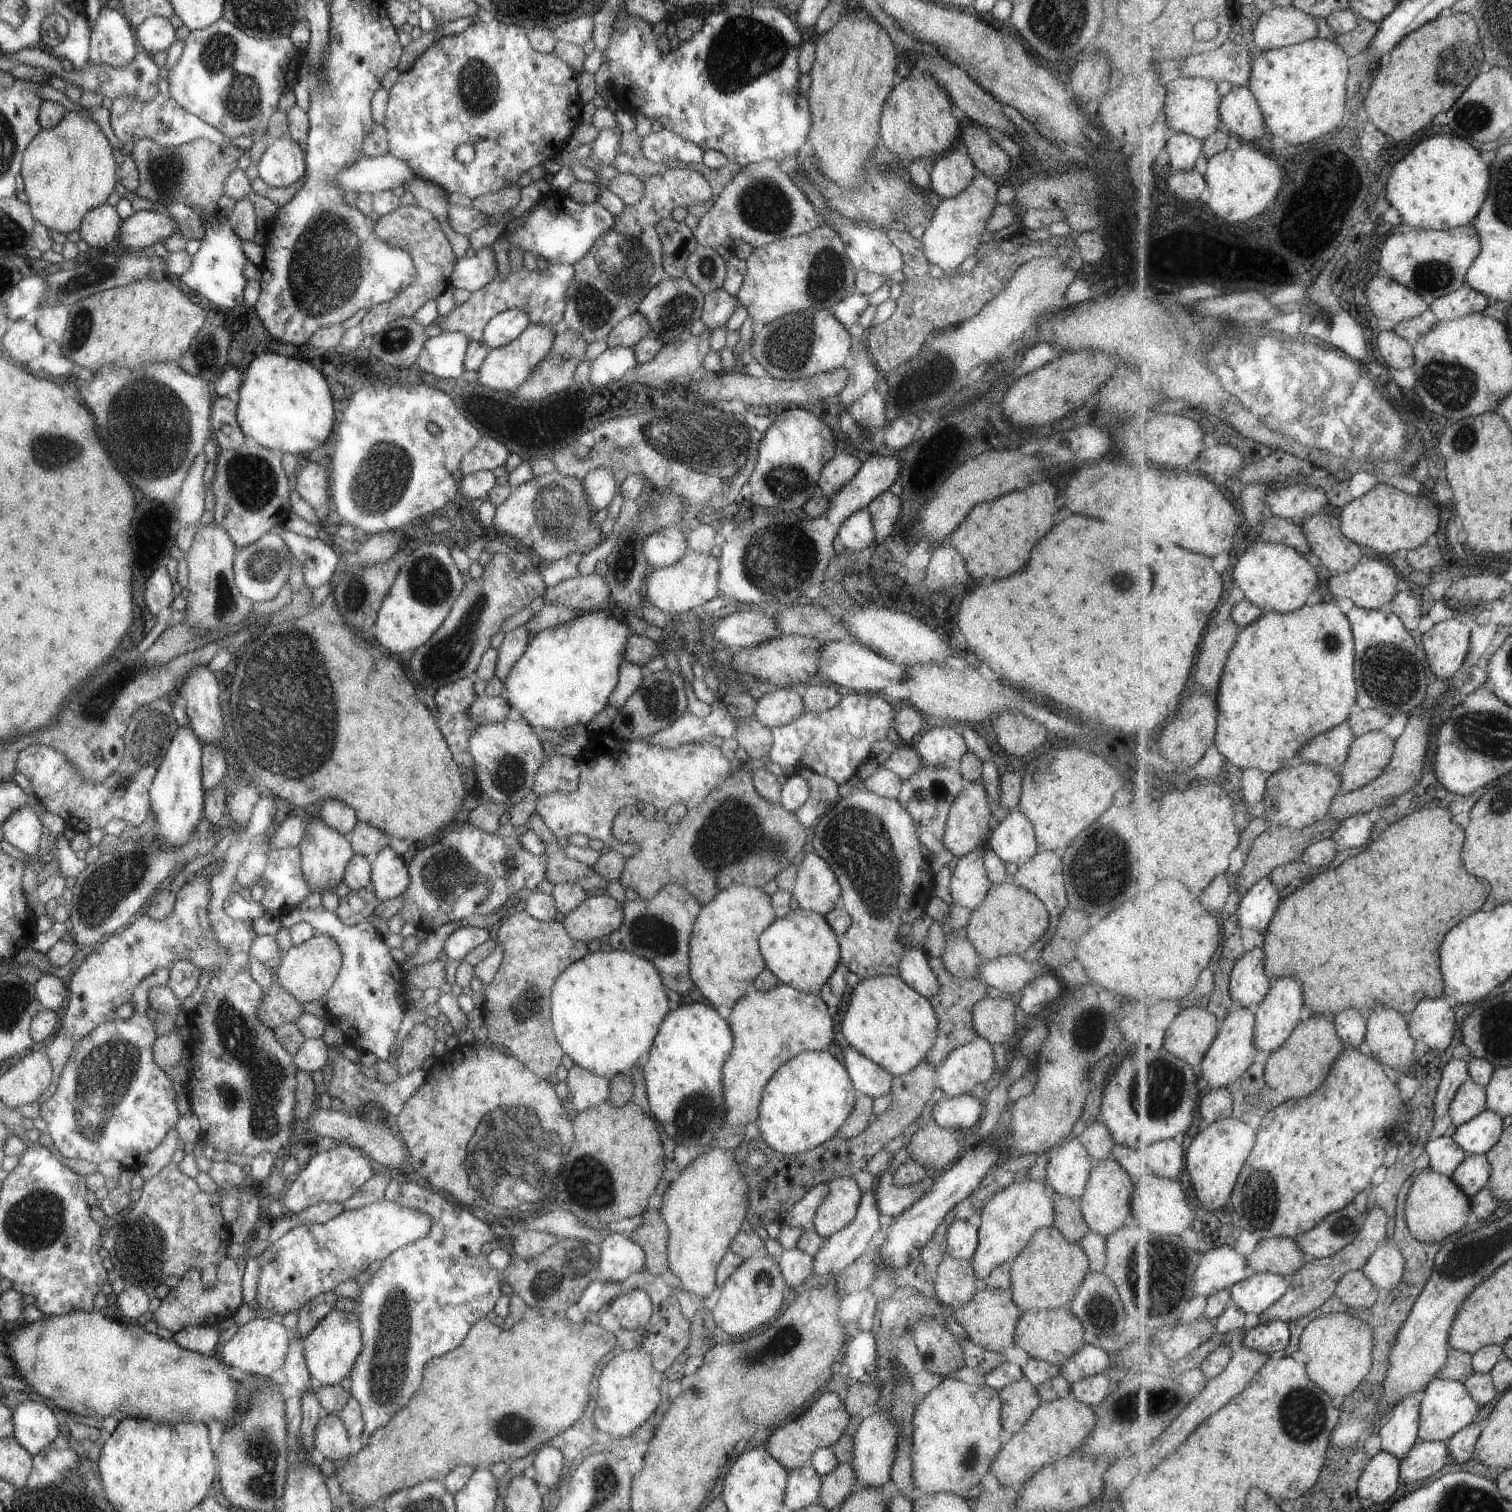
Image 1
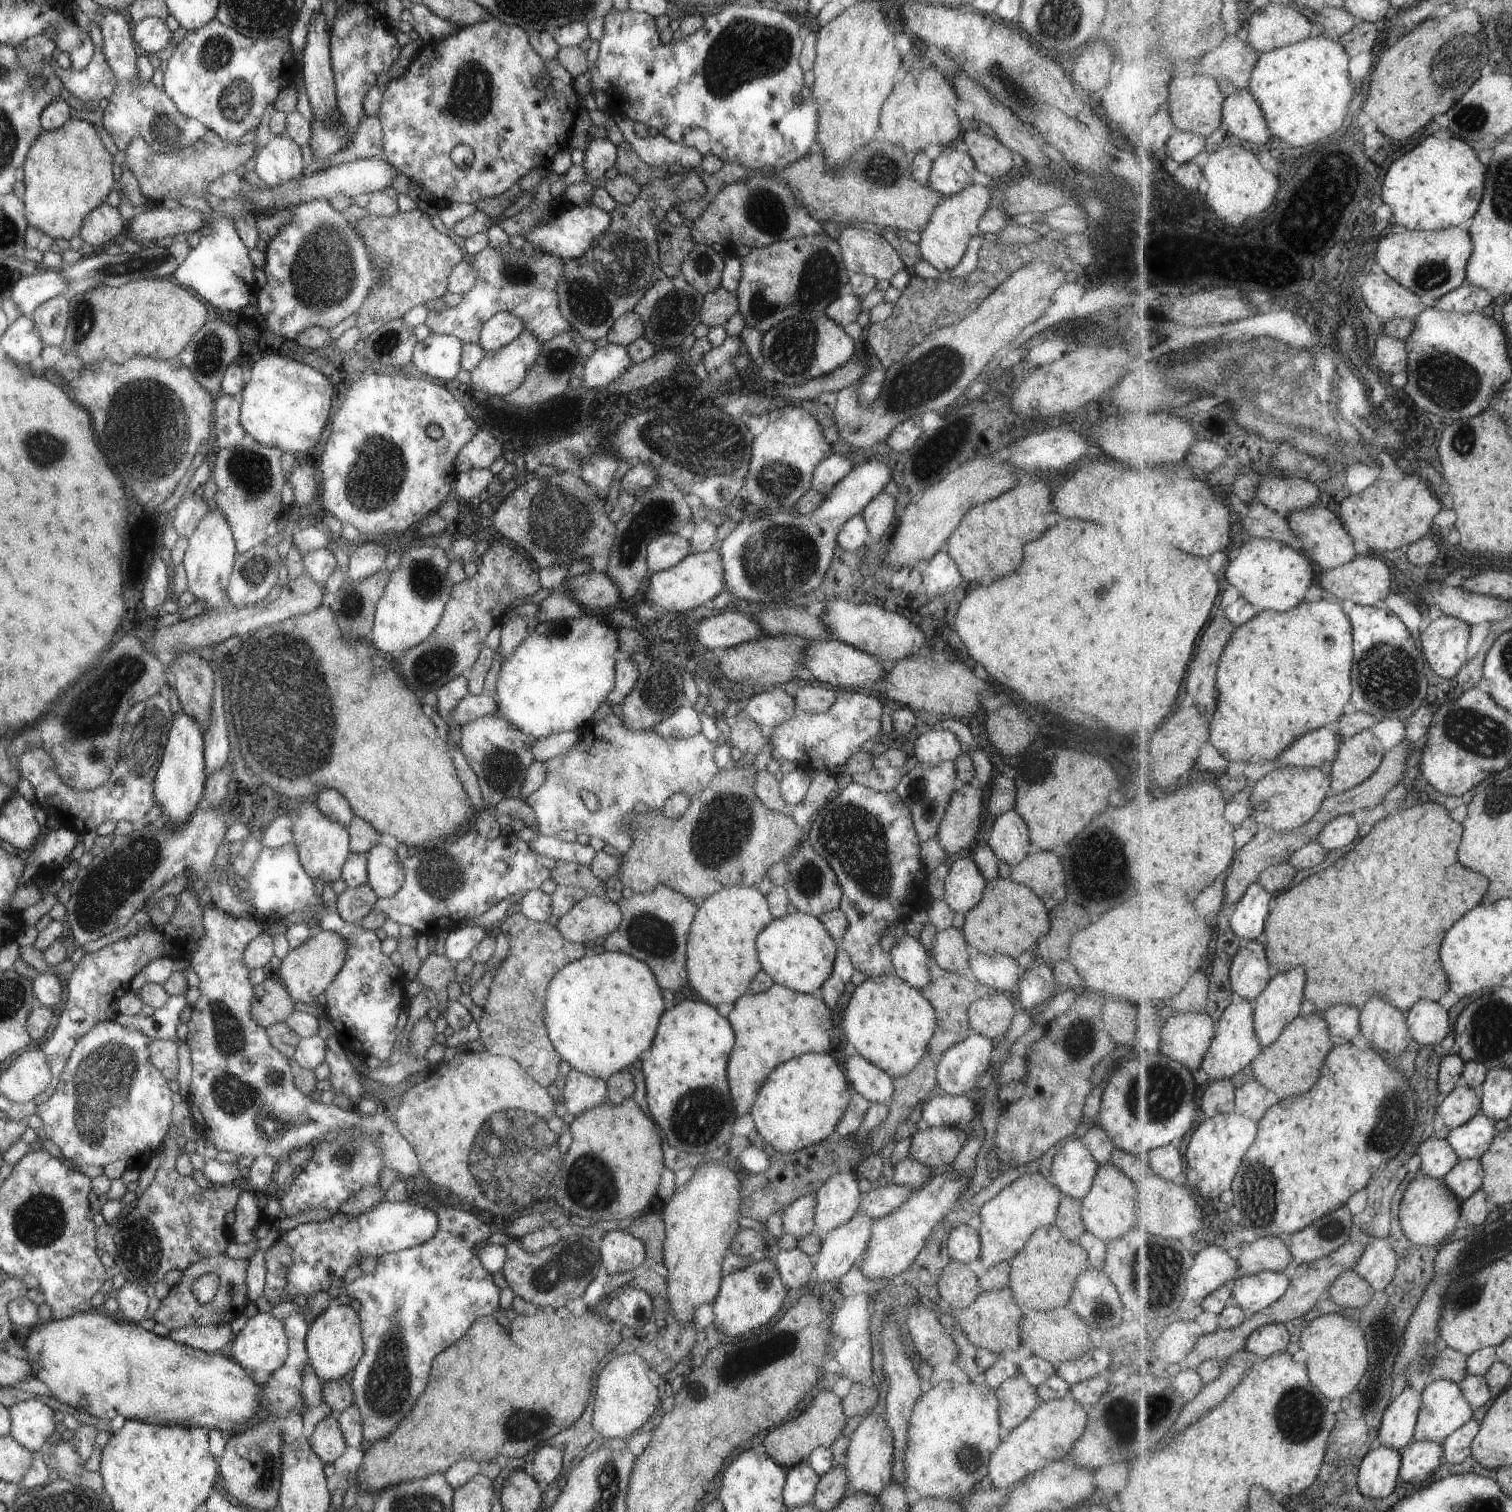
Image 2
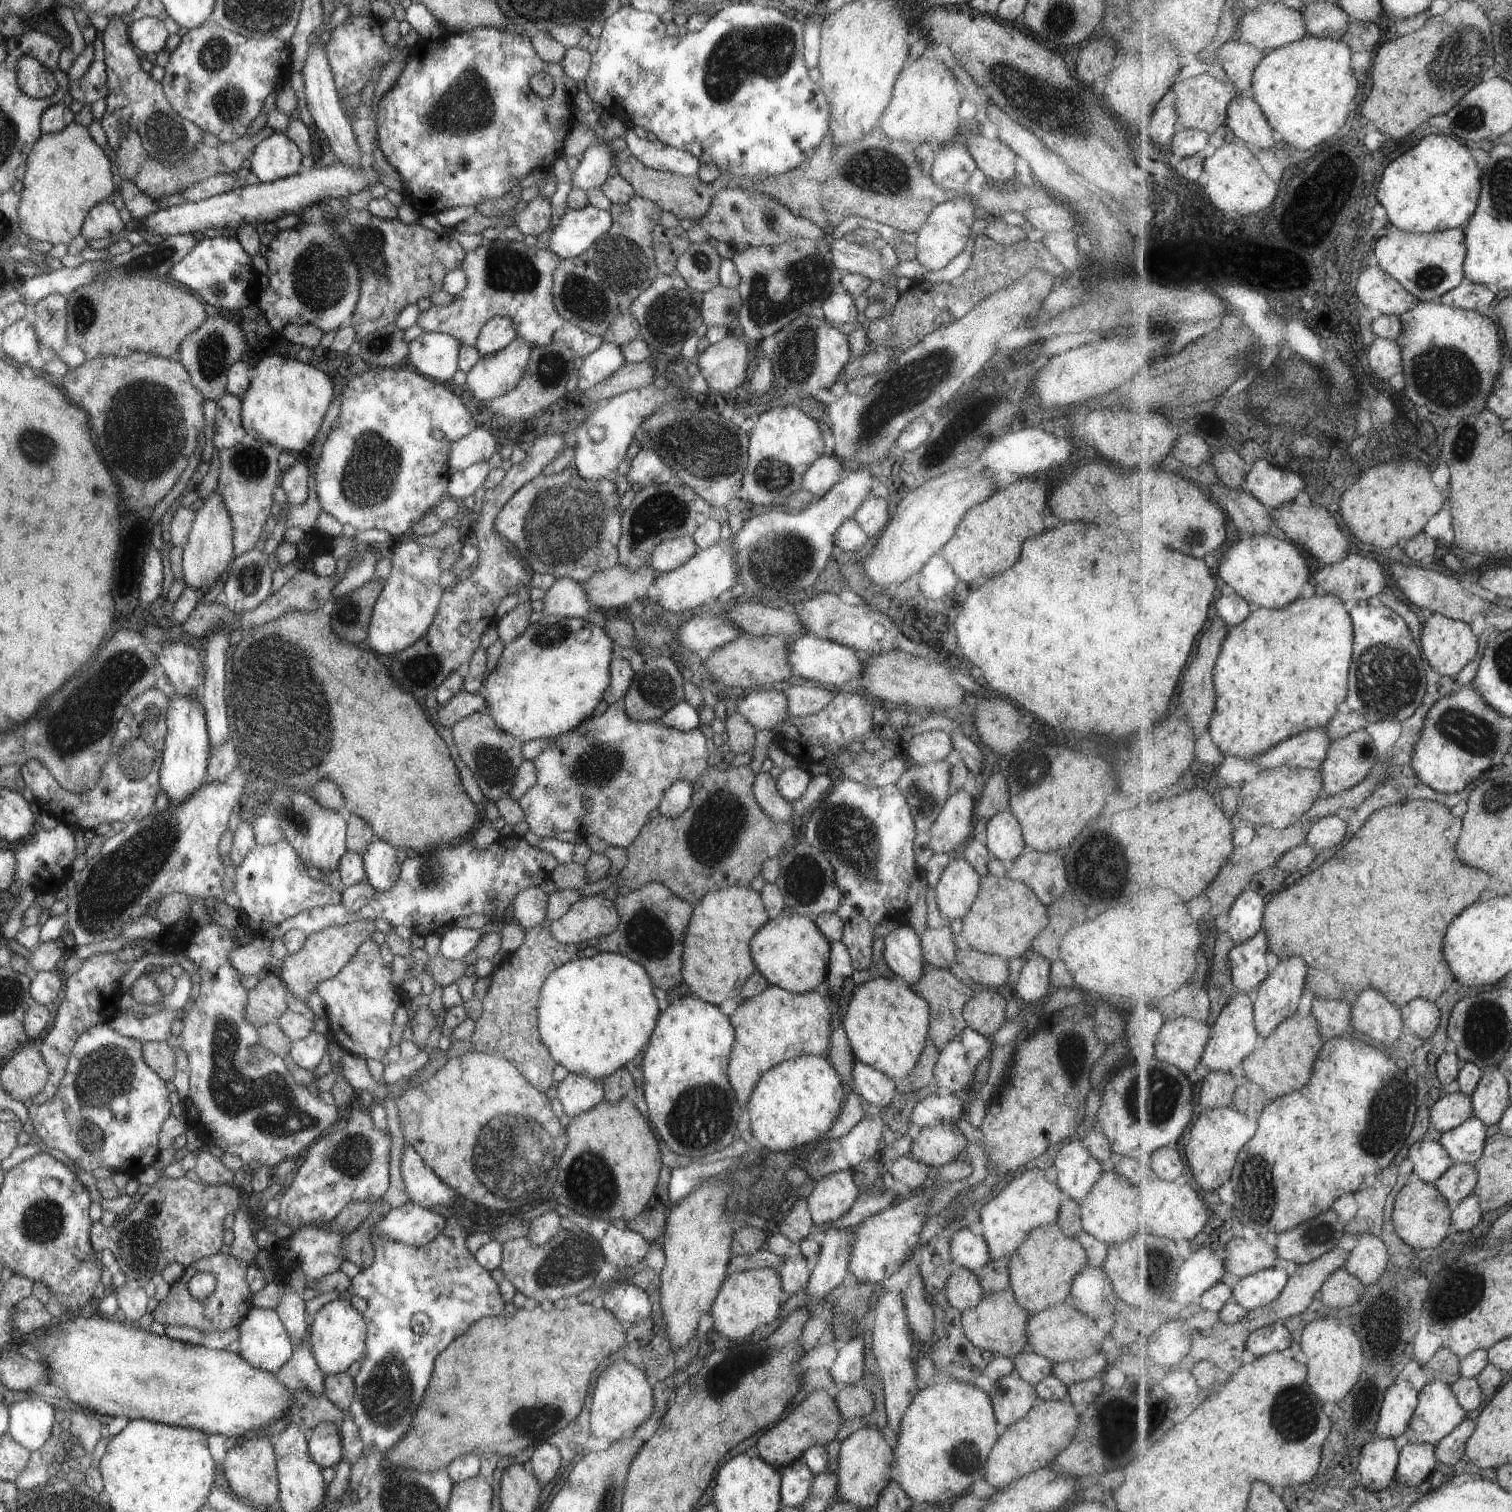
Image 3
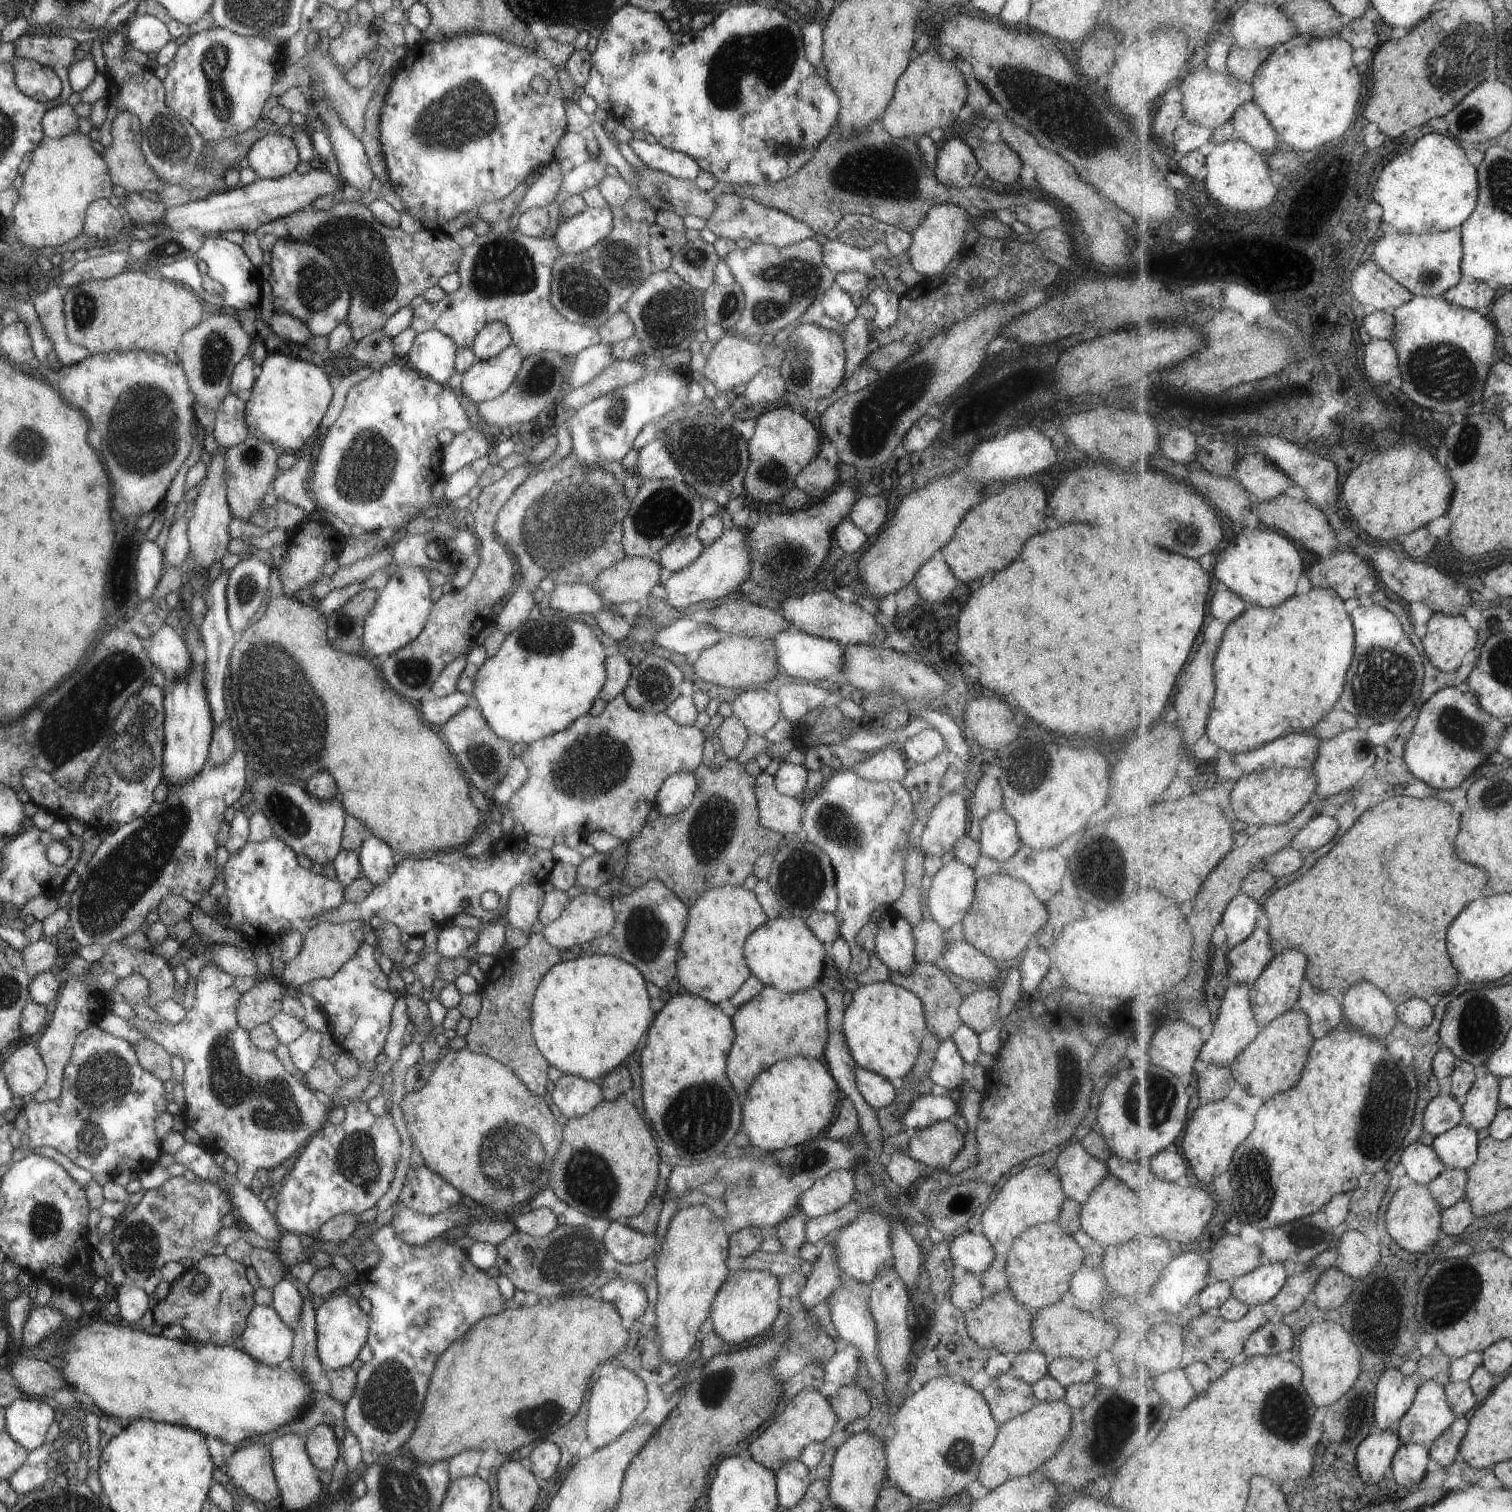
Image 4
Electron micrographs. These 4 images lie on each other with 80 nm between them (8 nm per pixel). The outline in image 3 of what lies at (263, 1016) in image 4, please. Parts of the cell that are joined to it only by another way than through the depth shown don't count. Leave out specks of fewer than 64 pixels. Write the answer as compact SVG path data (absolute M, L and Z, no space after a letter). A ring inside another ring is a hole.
M266 970L259 982L248 990L244 1017L255 1028L275 1022L287 1008L287 1001L292 997L277 973Z

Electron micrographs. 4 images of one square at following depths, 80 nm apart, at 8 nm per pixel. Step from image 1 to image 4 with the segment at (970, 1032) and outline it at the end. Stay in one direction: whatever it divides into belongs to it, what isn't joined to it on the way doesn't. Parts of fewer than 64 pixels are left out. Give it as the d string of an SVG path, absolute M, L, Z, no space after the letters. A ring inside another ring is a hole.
M916 962L909 974L890 971L888 979L912 992L921 1001L925 1028L927 1032L933 1033L940 1042L949 1038L950 1034L961 1024L957 1009L964 996L959 993L959 990L939 967L931 963Z

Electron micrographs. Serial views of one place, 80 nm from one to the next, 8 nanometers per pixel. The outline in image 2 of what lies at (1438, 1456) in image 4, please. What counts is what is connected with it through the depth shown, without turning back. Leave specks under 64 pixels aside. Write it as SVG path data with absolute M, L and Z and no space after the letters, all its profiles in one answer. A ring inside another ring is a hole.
M1471 1419L1466 1425L1457 1429L1442 1443L1444 1448L1444 1460L1451 1464L1465 1462L1472 1456L1472 1444L1479 1434L1482 1421Z

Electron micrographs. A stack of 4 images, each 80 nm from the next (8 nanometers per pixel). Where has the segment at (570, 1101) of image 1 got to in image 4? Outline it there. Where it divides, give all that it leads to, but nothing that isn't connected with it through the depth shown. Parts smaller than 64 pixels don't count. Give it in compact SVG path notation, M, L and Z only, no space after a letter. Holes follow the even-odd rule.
M564 1074L553 1083L552 1103L569 1119L589 1112L602 1101L598 1082Z

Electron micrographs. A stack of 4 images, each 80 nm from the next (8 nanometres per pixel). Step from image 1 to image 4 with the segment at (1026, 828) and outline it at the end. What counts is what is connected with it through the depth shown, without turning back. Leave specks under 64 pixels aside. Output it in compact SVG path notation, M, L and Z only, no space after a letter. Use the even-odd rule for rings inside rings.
M1002 808L986 814L979 826L978 845L983 857L993 858L1002 864L1021 845L1015 823Z

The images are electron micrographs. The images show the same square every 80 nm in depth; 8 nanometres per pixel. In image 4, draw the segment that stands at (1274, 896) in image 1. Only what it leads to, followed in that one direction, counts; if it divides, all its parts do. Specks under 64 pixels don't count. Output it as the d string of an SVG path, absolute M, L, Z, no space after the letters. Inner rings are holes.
M1243 892L1229 903L1221 922L1229 947L1245 942L1255 932L1259 908L1257 899Z

